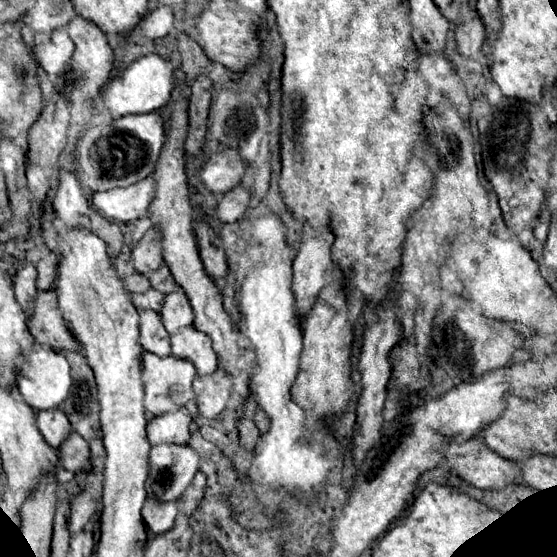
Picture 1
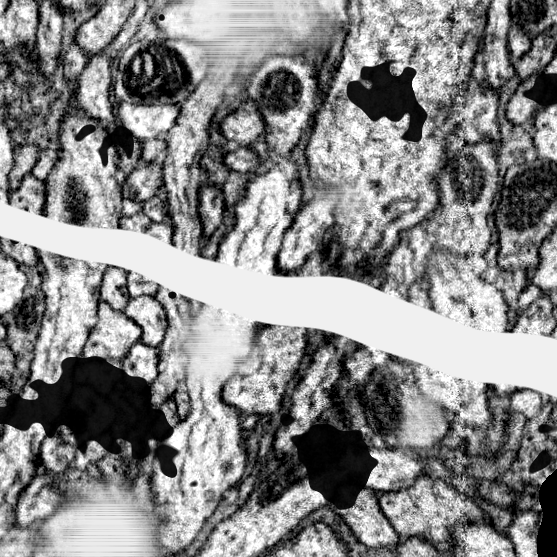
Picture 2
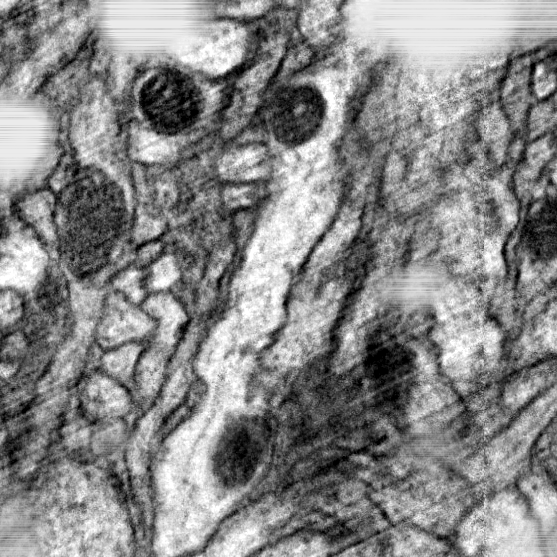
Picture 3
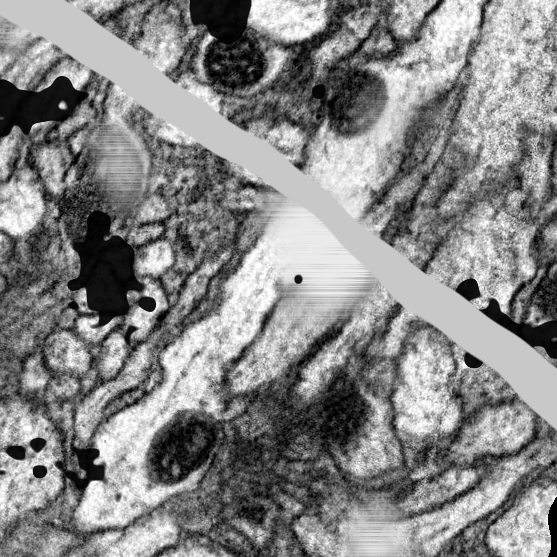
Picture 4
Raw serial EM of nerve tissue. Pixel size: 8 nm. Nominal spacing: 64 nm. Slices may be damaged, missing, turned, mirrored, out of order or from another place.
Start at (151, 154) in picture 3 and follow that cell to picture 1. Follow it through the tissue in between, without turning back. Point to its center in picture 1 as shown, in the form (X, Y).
(129, 203)

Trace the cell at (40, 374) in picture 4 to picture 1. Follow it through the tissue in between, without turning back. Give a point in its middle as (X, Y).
(159, 519)

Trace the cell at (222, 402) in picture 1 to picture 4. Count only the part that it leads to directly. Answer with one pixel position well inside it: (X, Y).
(114, 351)

